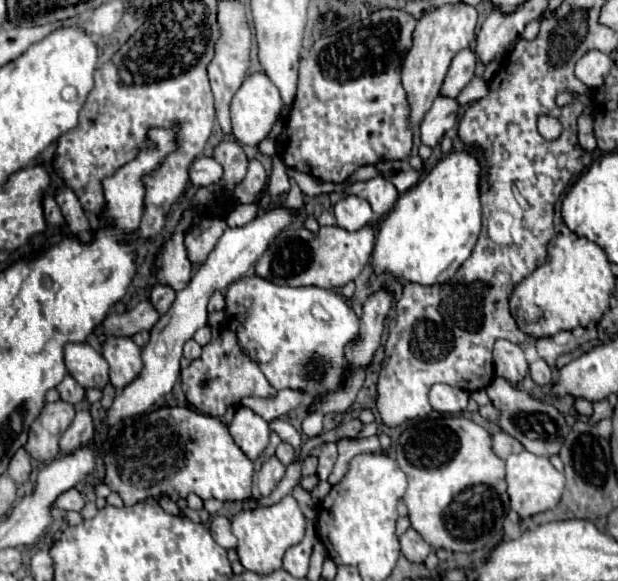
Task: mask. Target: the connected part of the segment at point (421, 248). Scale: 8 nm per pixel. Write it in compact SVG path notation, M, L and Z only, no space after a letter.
M452 152L410 192L402 194L378 232L370 260L374 274L390 274L402 282L420 286L448 282L470 258L480 234L478 178L478 160L468 152Z

